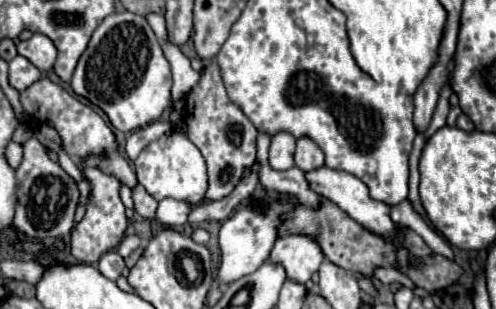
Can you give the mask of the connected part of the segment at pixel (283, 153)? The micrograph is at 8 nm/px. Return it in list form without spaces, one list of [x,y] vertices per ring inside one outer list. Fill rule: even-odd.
[[[279,132],[277,136],[271,138],[271,148],[269,148],[269,164],[273,170],[289,170],[293,168],[293,154],[295,154],[295,138],[287,132]]]

